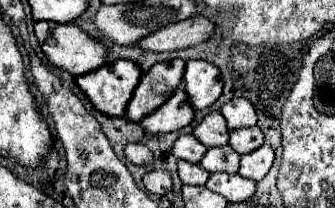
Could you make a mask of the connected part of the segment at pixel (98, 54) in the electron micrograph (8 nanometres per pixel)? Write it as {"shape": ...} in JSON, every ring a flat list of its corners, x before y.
{"shape":[[36,22,34,34,46,58,72,76,92,72,106,60,106,48,74,24]]}

